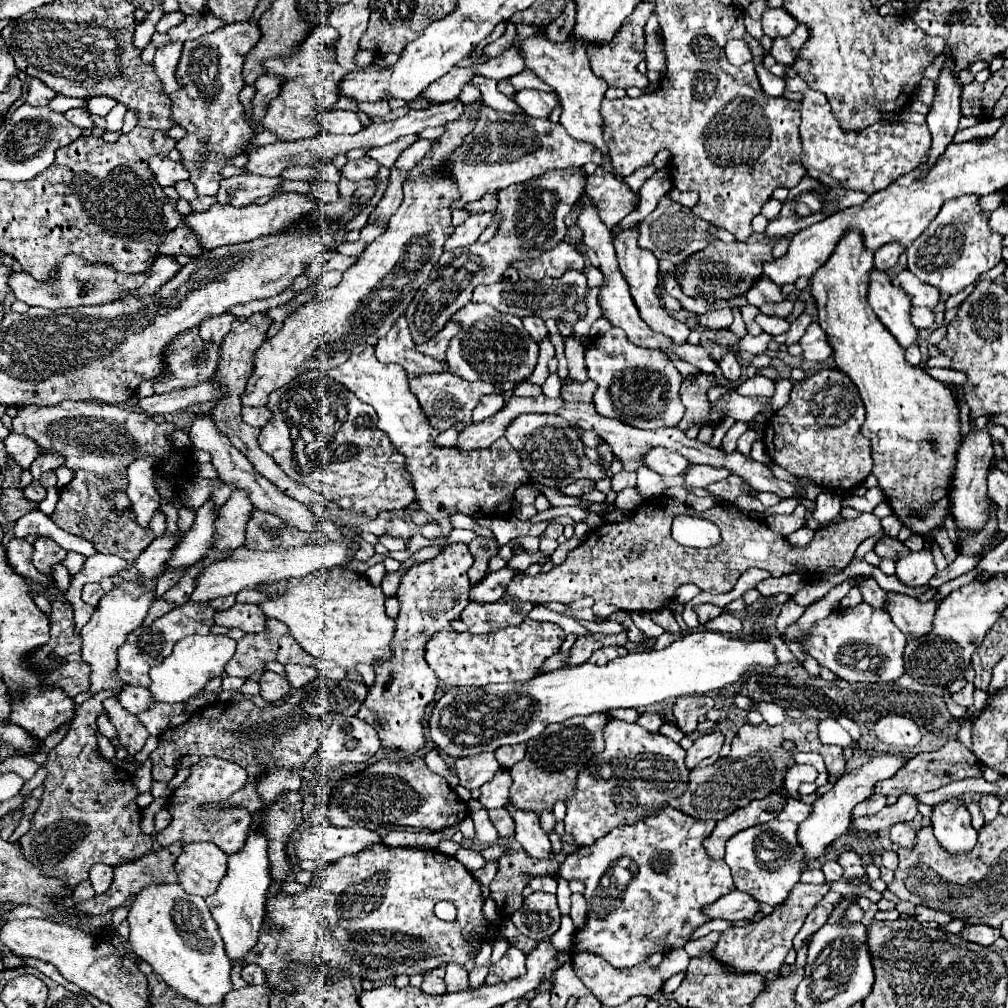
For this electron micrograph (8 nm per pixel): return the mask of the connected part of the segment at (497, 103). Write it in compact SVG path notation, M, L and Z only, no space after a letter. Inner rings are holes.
M476 75L476 77L472 77L472 79L474 79L472 85L482 91L482 97L484 97L484 101L486 101L488 107L492 107L492 109L496 109L496 111L512 111L512 113L514 113L514 111L516 111L516 113L520 111L518 105L512 101L512 97L506 97L506 95L498 93L498 89L496 89L496 83L498 83L498 81L486 79L486 77L480 77L480 75Z

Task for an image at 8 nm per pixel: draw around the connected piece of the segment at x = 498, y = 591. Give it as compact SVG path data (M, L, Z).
M502 567L500 571L488 573L488 575L480 581L480 585L476 585L476 587L470 591L470 601L496 603L496 601L504 595L508 583L514 579L516 573L518 573L518 571L516 571L516 569L510 569L510 567Z

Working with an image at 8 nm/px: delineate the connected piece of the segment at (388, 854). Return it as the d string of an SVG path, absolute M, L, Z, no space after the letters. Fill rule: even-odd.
M374 845L374 849L364 849L354 857L344 857L314 873L314 881L304 893L282 895L278 901L270 901L270 917L274 917L274 925L282 925L286 933L282 933L282 937L260 933L246 961L266 971L268 985L282 985L286 991L290 983L282 981L278 973L282 973L282 961L292 959L326 965L328 969L346 969L370 981L382 981L400 973L426 973L446 963L462 965L474 955L468 933L482 939L490 929L482 913L482 903L480 883L454 857L430 849ZM442 899L456 905L456 923L440 921L434 915L434 905ZM350 905L370 905L370 909L378 909L374 913L376 921L372 931L370 909L356 913ZM396 933L420 941L422 947L402 947L398 943L394 947L380 947L380 937L394 937Z

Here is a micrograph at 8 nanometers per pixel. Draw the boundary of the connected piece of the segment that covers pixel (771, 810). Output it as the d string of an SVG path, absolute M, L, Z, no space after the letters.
M770 793L764 799L750 801L746 807L736 809L734 813L730 813L728 817L724 817L722 821L716 823L714 831L704 841L706 853L710 853L710 857L714 857L714 859L724 859L724 845L732 835L736 835L738 831L748 829L752 825L772 821L784 809L786 801L788 799L784 795Z

